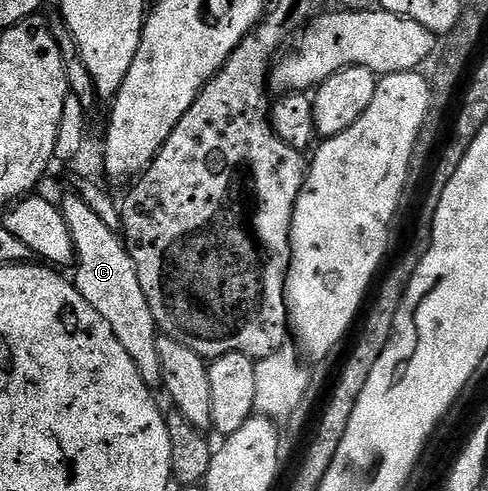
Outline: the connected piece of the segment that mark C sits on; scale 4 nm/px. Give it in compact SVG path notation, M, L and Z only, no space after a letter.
M69 194L61 200L61 207L69 234L73 234L73 283L76 290L89 306L93 306L93 310L97 310L97 314L101 314L101 318L105 318L105 322L109 322L109 330L117 334L117 342L125 346L125 354L133 358L144 382L152 390L158 389L163 382L161 358L157 354L160 333L155 327L153 310L149 310L145 290L141 290L141 278L137 278L137 266L133 266L126 243L118 231L109 229L76 194Z

